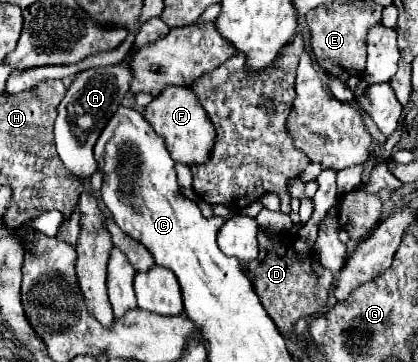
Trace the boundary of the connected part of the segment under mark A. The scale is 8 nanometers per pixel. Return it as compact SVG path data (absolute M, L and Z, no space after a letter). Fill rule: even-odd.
M126 60L114 66L88 68L74 78L72 86L68 88L64 100L58 106L58 118L54 124L56 152L64 162L66 170L72 176L80 178L82 182L88 180L98 170L94 160L94 144L100 136L100 130L104 130L104 124L120 108L124 96L130 90L130 82L132 82L132 70L128 68Z

